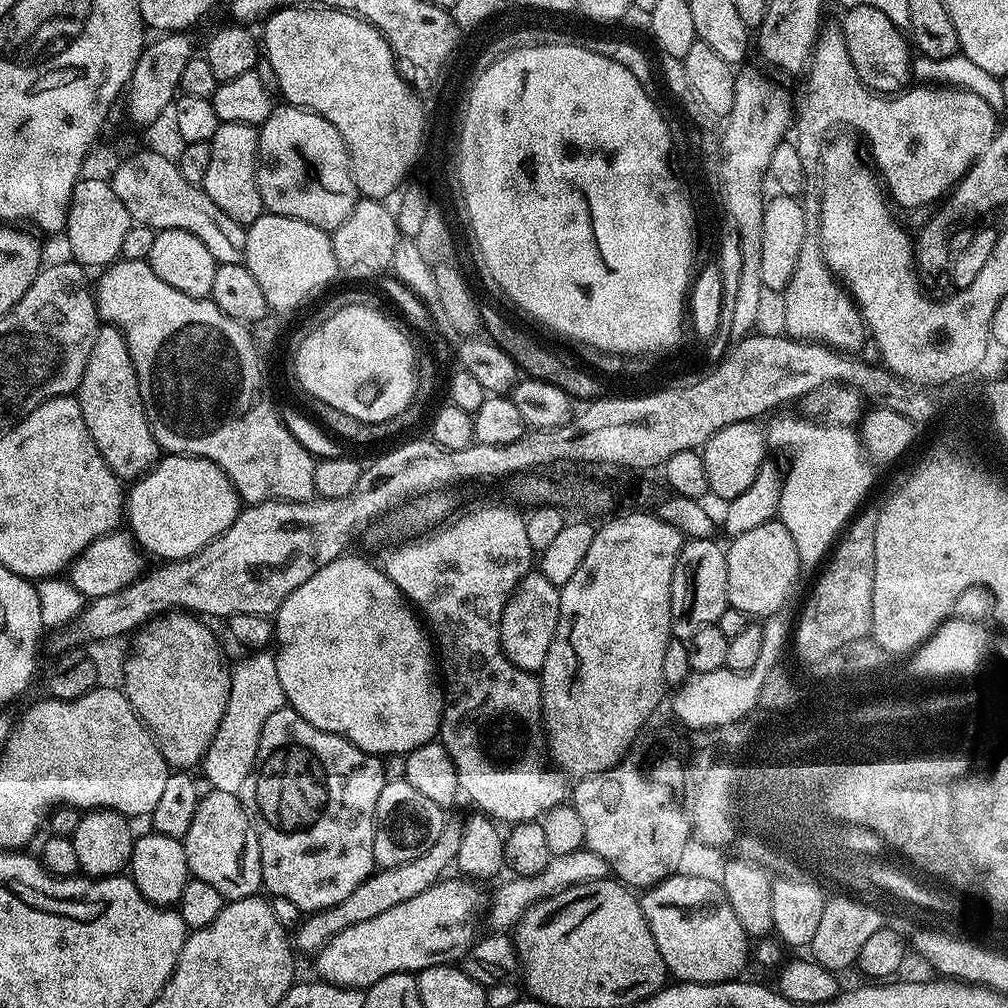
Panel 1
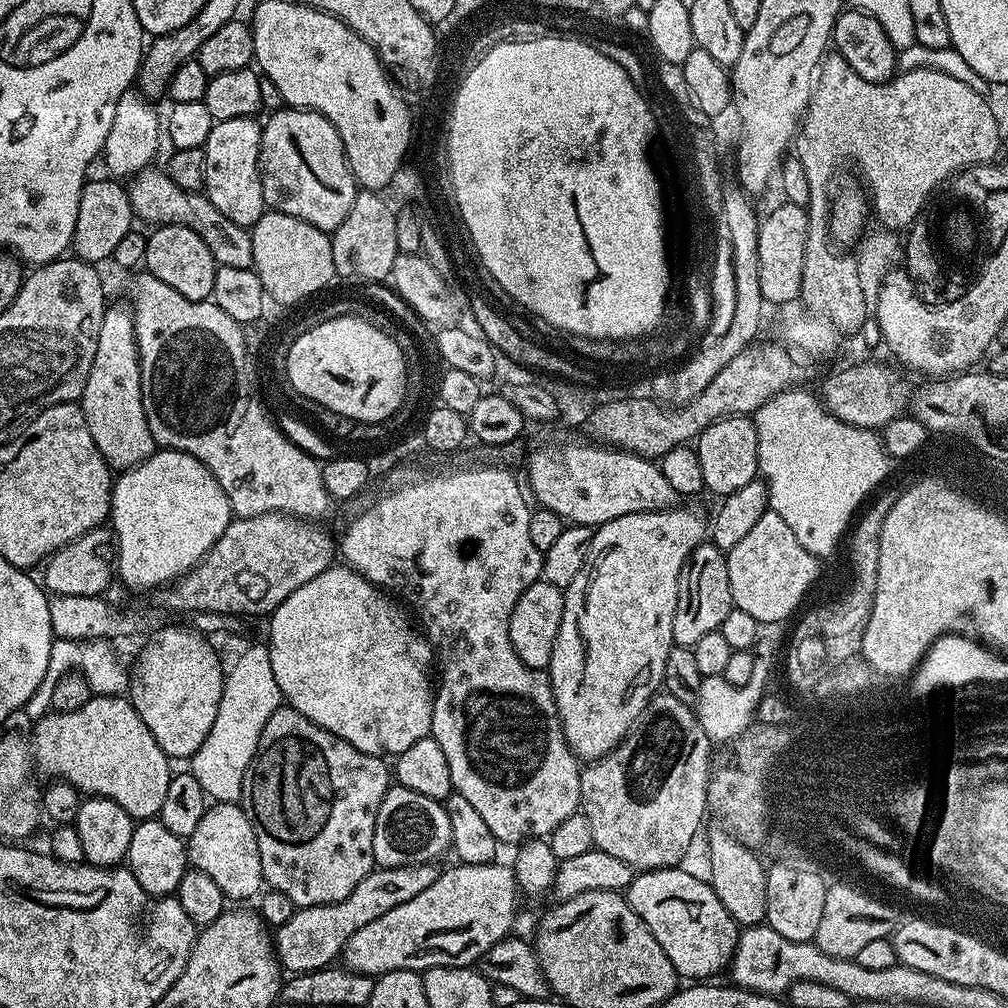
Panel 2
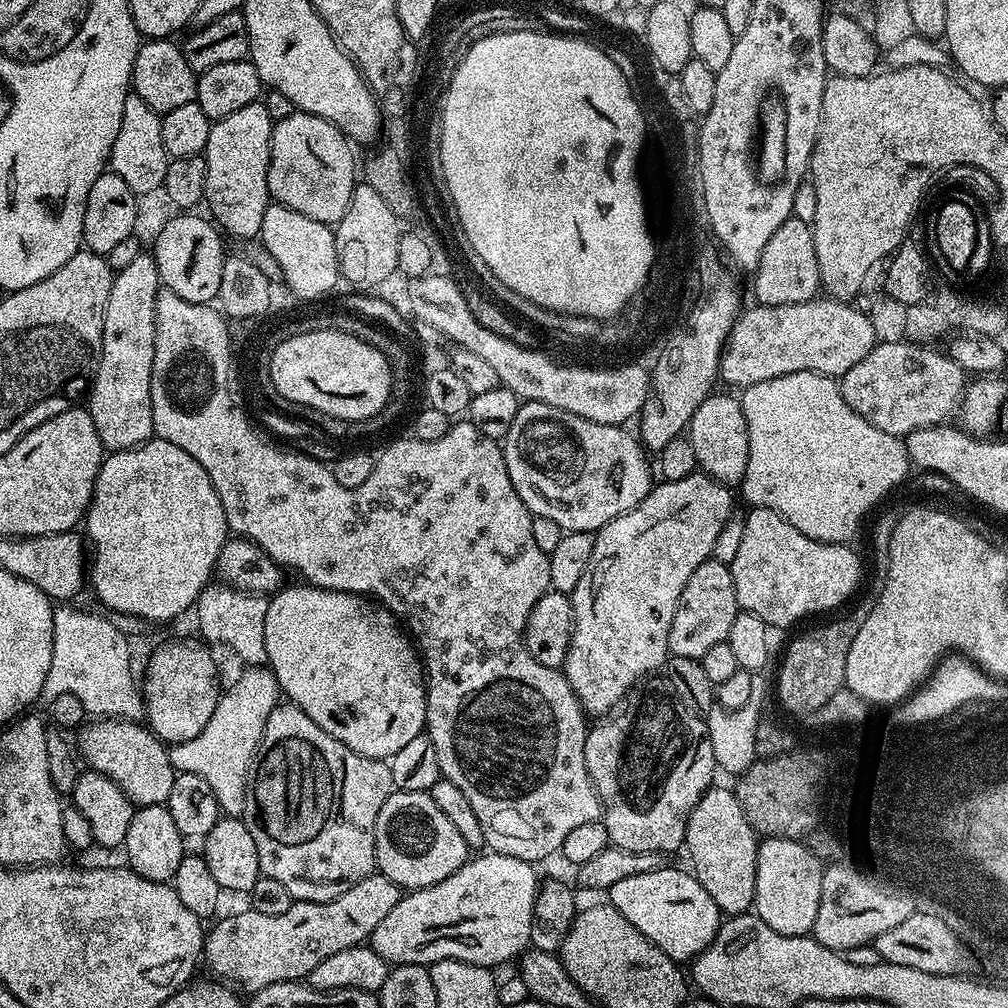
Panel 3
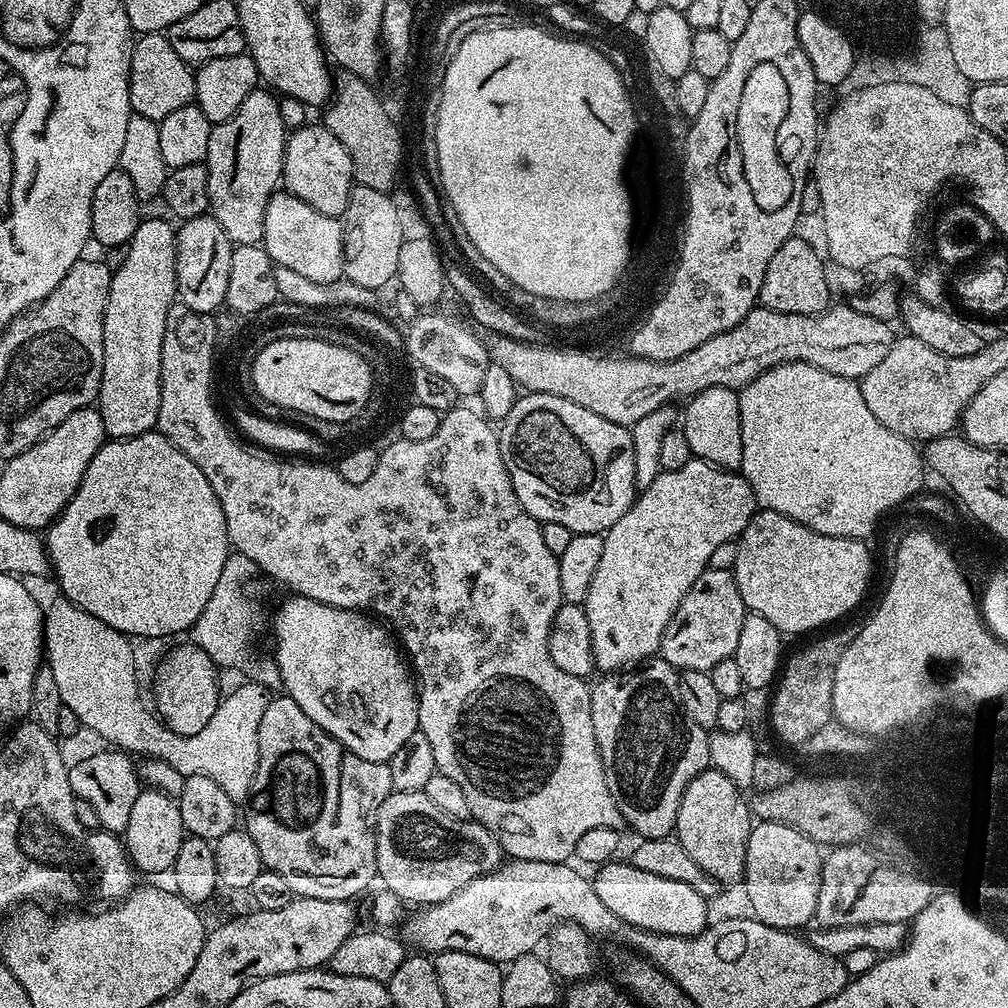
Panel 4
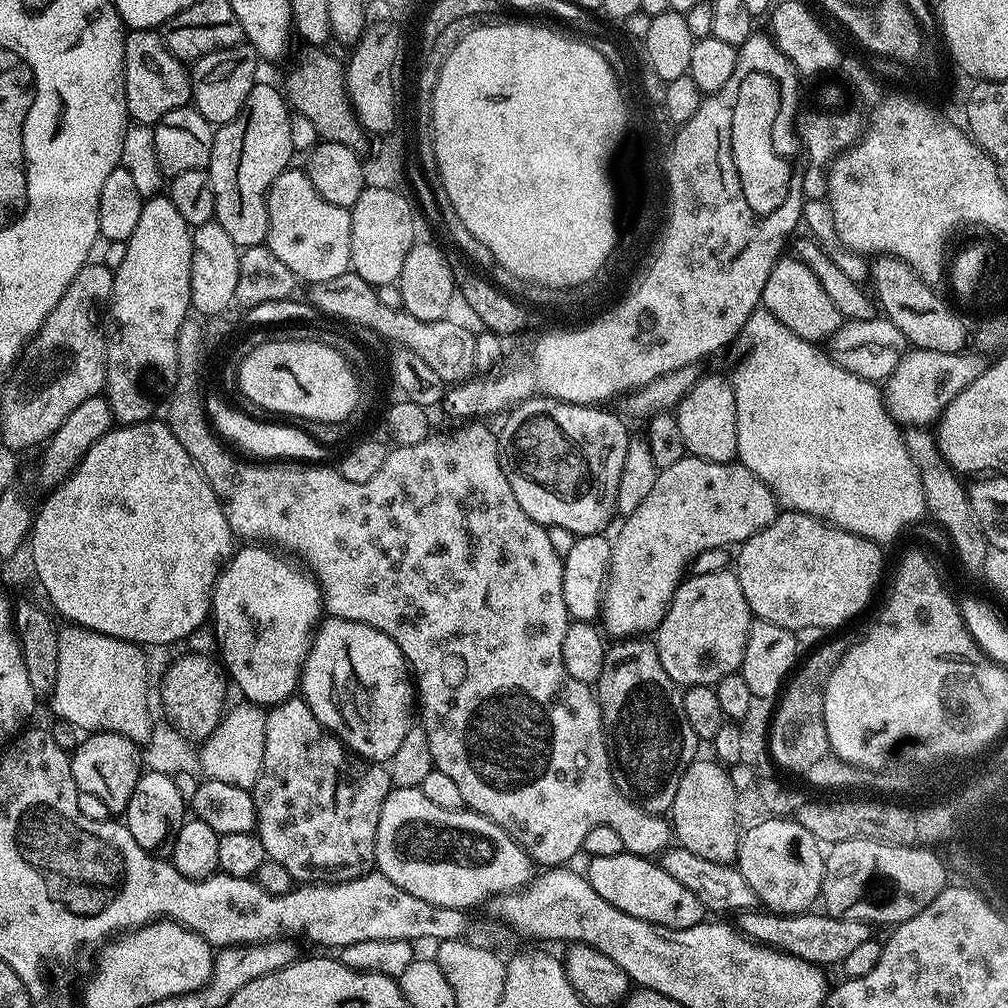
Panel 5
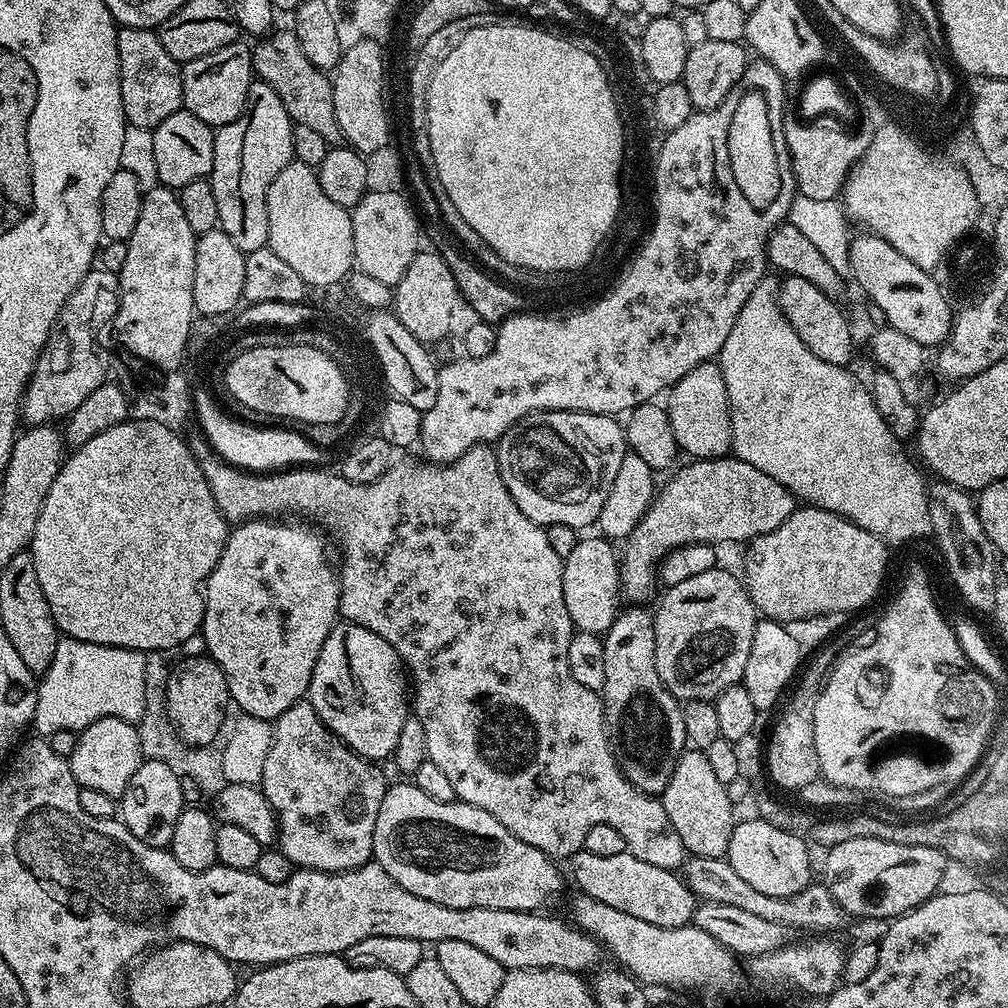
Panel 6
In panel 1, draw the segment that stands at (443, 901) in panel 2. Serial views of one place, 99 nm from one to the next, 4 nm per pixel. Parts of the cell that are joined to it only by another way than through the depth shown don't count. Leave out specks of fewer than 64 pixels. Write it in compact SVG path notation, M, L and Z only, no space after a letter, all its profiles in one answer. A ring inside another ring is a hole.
M440 879L434 887L410 898L410 902L370 918L370 922L346 926L346 930L331 936L315 953L315 975L327 984L366 990L390 974L415 974L435 964L459 961L473 939L468 923L476 912L476 892L467 879L448 879Z

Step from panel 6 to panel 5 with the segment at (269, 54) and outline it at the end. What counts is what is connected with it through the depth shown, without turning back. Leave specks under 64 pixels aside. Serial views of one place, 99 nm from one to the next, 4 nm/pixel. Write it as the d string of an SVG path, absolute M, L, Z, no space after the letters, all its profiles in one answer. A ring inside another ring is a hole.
M308 46L303 50L305 52L300 56L300 65L288 76L286 96L291 107L295 111L306 114L306 118L310 118L316 135L321 141L333 140L347 148L363 150L370 136L356 117L356 109L352 107L344 77L346 68L342 60L324 52L328 50L320 46Z

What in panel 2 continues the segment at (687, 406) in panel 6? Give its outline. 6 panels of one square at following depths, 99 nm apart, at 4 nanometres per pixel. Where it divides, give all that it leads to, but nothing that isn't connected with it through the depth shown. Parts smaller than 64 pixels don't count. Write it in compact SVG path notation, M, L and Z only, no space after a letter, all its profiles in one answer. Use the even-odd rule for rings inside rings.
M727 416L701 432L694 441L698 454L698 462L702 465L702 478L705 489L713 492L716 498L734 494L734 490L742 490L746 482L757 479L758 466L758 434L756 421L752 416Z

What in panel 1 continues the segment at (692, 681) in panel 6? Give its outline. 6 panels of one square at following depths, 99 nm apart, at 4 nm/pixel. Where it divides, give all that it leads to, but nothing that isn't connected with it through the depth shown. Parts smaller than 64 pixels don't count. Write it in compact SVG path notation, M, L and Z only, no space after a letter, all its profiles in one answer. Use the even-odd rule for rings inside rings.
M715 539L688 540L680 547L670 582L670 618L672 634L687 642L702 626L719 624L727 610L728 591L726 590L726 552L716 545Z

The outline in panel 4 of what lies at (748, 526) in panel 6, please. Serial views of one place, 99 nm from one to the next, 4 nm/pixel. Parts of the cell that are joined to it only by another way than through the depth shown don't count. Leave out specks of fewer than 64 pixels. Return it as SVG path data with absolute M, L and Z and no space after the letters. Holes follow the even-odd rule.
M695 458L676 472L660 472L658 478L637 495L626 514L603 533L602 558L582 605L586 622L590 624L596 668L601 673L612 674L639 665L659 653L662 634L670 618L674 618L682 598L686 598L686 590L709 568L710 554L714 554L718 546L739 538L757 511L754 494L739 471L715 468Z

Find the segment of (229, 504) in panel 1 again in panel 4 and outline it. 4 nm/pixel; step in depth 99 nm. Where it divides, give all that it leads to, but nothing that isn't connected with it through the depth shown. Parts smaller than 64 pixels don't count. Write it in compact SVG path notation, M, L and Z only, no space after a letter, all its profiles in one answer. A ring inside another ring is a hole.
M153 430L125 440L109 439L100 447L98 454L90 458L90 466L86 466L86 474L74 498L46 529L46 551L54 579L59 585L59 595L63 599L86 610L86 614L94 614L94 618L106 622L106 626L123 632L129 638L134 636L176 638L172 636L178 635L179 632L187 633L205 609L206 602L209 601L210 594L213 593L214 586L221 577L222 566L226 563L230 545L222 506L214 490L210 490L210 482L206 482L206 474L202 474L202 470L198 470L198 466L194 466L194 462L190 462L190 458L186 458L186 454L182 454L182 450L178 450L159 430Z

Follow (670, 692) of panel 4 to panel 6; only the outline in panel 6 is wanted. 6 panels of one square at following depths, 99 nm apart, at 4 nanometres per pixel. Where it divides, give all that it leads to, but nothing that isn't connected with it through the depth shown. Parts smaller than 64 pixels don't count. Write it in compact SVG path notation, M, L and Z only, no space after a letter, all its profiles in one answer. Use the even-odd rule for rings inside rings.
M628 606L617 615L616 620L603 633L604 653L602 662L606 662L606 678L602 699L604 702L604 719L608 721L608 731L618 753L620 773L638 790L656 798L668 789L672 773L676 770L678 757L686 748L686 730L684 726L684 709L681 701L675 700L666 690L662 678L658 678L656 669L656 643L654 642L654 616L644 606Z

